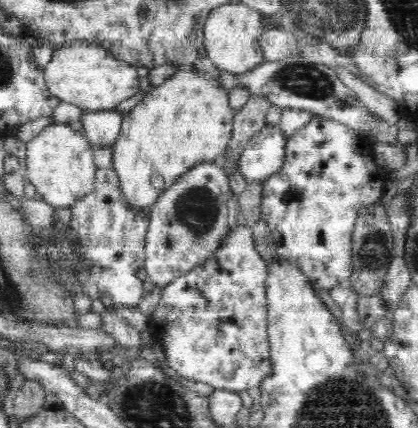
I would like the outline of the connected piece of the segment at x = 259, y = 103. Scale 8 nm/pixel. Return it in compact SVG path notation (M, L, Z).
M250 96L246 104L235 112L233 118L233 132L229 140L227 150L235 154L235 158L241 156L241 152L262 128L265 128L266 114L271 102L264 97Z

